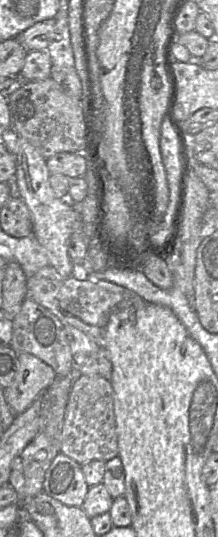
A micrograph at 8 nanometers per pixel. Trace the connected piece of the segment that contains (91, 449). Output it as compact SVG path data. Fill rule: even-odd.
M99 374L81 375L71 388L60 434L60 453L79 465L92 460L107 462L118 456L111 382Z

